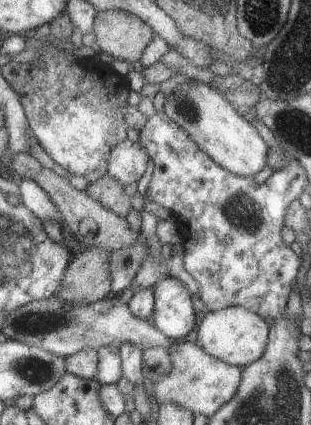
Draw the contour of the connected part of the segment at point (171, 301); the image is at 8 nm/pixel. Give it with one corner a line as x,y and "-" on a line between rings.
169,275
152,287
154,308
150,322
159,332
171,339
181,339
191,332
195,312
187,288

